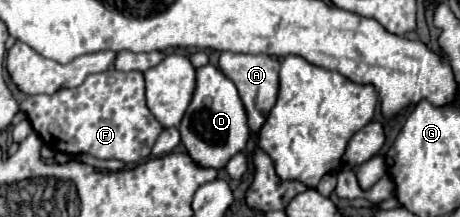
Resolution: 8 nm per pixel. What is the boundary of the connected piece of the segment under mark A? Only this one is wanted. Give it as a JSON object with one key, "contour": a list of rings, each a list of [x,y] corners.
{"contour":[[[226,51],[226,53],[220,55],[220,69],[238,87],[240,99],[242,99],[242,103],[246,107],[246,113],[248,113],[250,131],[254,135],[258,135],[262,125],[266,123],[268,113],[276,105],[276,97],[278,97],[278,69],[280,69],[278,59],[272,59],[270,55],[244,55],[244,53]]]}

